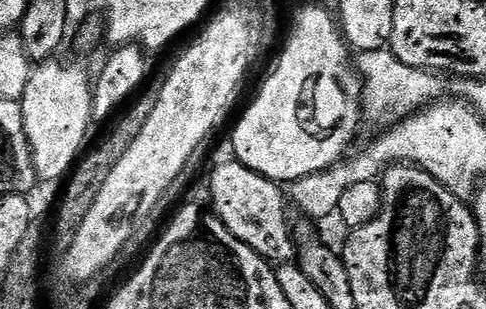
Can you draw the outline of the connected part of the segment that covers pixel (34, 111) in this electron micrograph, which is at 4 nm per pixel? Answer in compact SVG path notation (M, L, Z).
M39 62L31 70L28 89L24 89L24 97L20 100L24 133L28 137L34 168L42 181L62 181L71 174L72 168L87 146L86 134L89 133L90 127L92 128L94 118L94 88L91 76L86 76L82 67L56 62Z

